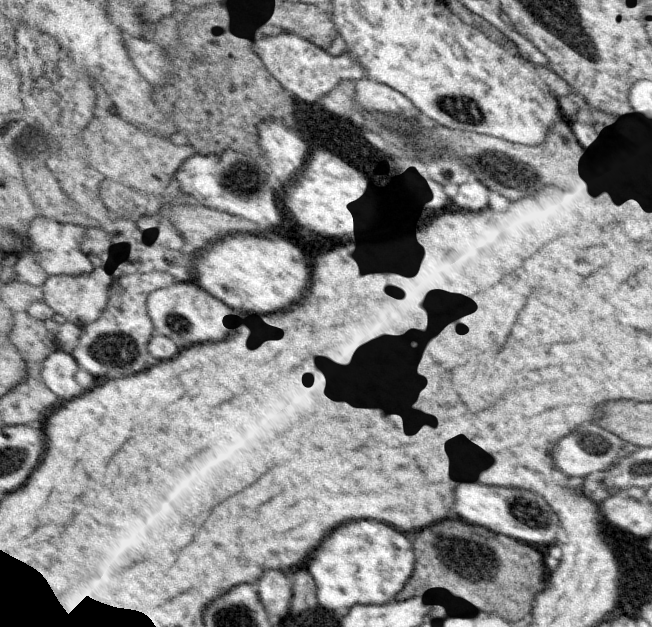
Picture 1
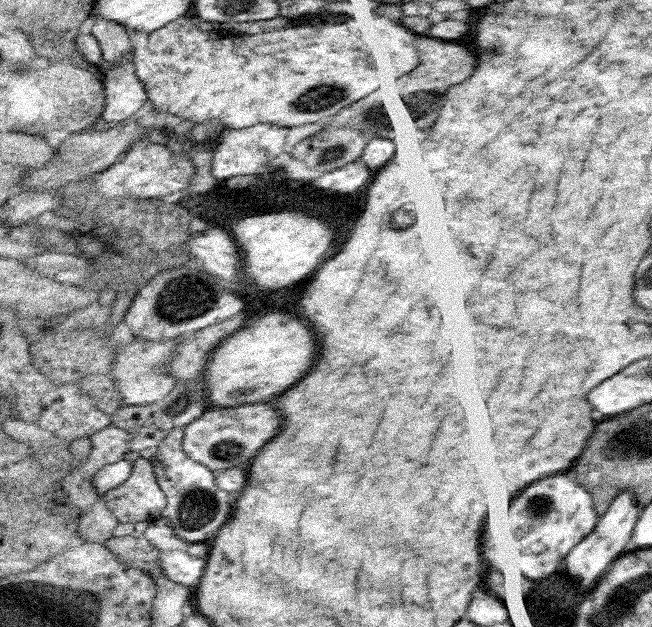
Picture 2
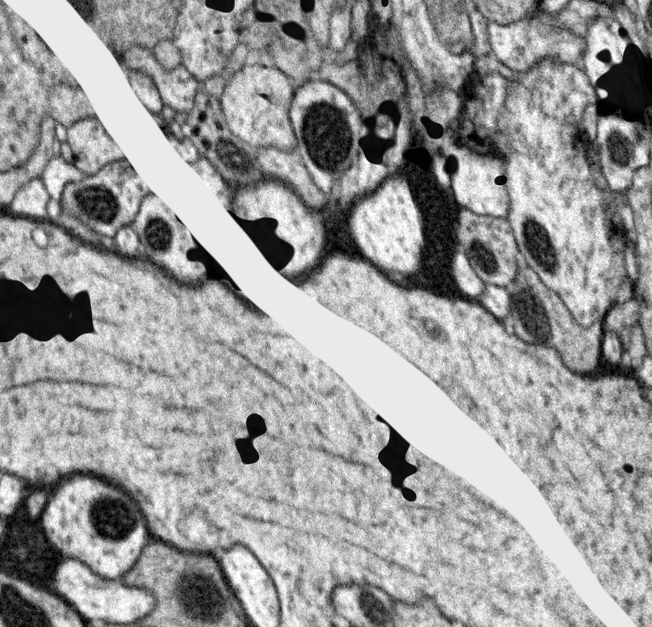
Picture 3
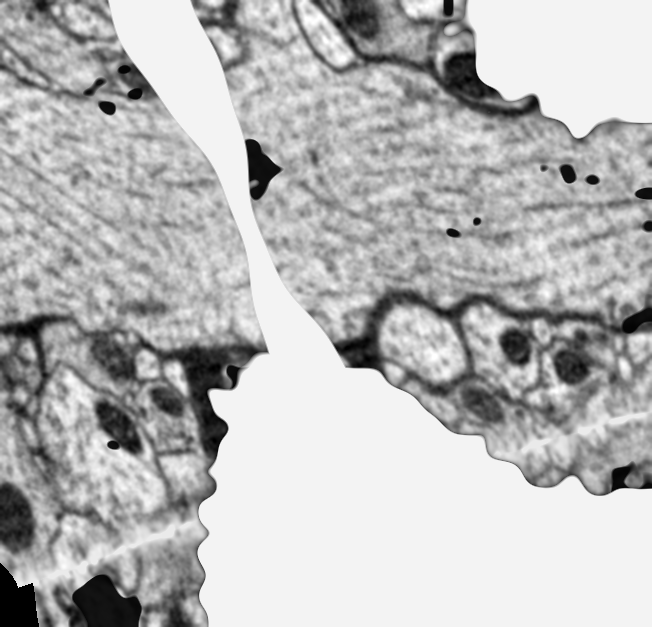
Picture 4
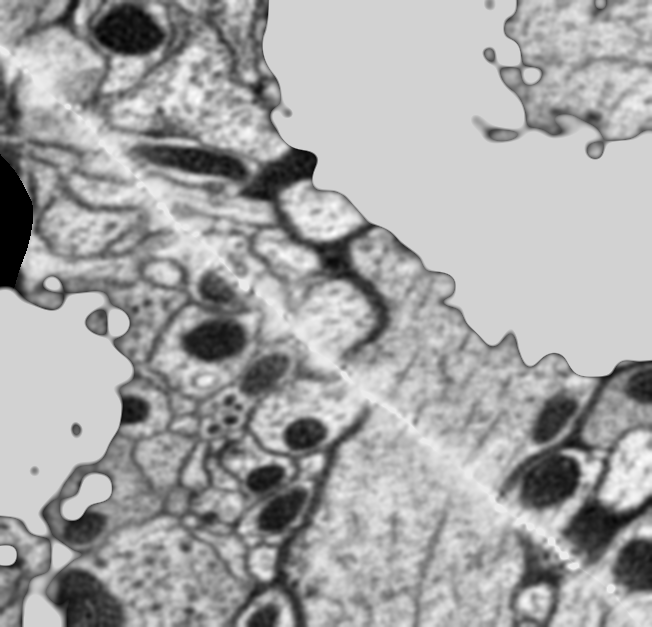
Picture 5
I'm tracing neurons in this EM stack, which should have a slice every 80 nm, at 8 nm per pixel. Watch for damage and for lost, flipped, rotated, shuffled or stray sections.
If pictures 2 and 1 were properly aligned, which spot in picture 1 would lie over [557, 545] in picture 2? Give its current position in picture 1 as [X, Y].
[357, 589]

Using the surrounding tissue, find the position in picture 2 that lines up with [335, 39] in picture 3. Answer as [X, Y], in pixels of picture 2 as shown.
[94, 277]

